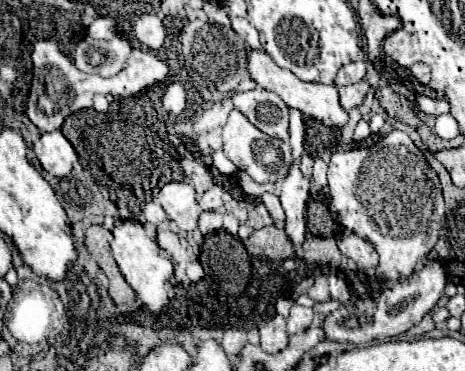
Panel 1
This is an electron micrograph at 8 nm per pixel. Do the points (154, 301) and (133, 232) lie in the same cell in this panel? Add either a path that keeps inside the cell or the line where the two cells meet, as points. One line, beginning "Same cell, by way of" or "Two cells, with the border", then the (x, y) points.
Same cell, by way of (144, 266)

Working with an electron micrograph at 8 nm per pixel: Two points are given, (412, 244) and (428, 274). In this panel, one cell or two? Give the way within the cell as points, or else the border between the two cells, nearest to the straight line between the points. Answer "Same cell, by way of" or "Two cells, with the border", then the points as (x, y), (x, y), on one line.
Two cells, with the border (388, 285), (392, 284), (392, 282), (406, 281), (424, 261), (425, 257), (433, 254)

